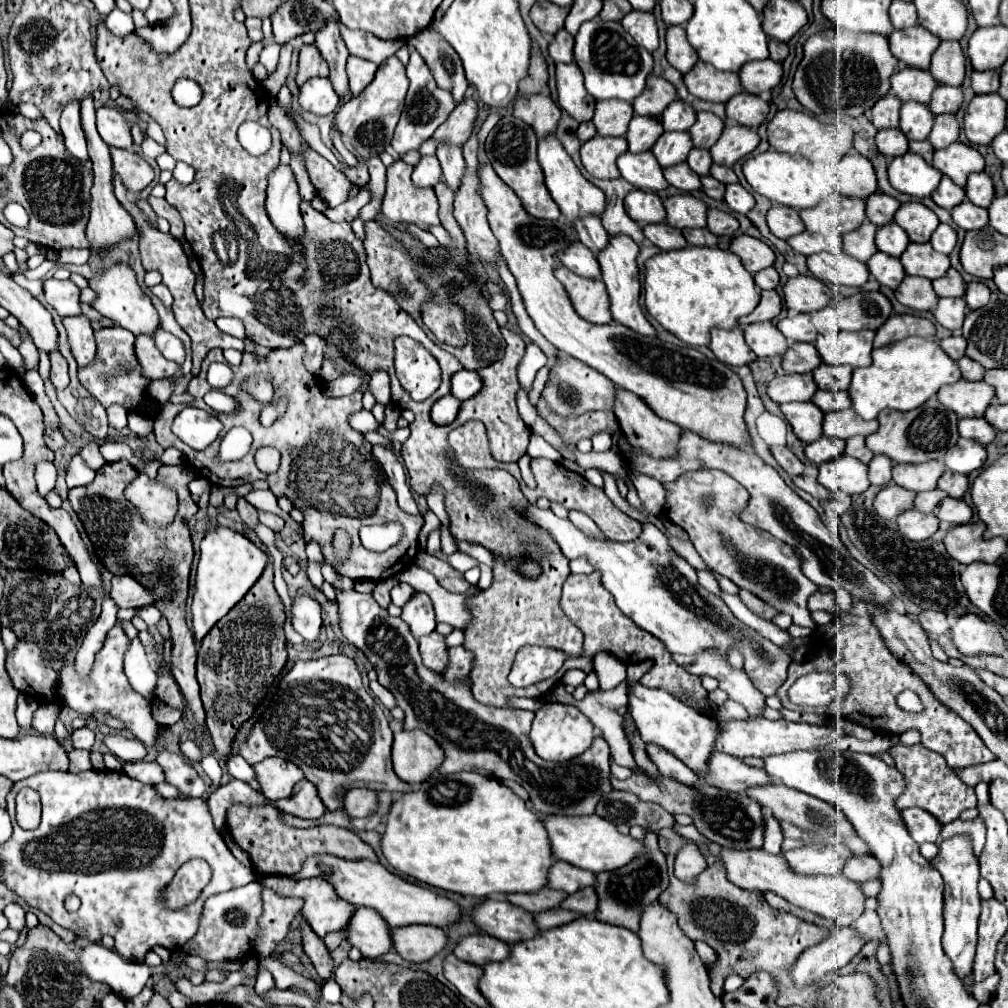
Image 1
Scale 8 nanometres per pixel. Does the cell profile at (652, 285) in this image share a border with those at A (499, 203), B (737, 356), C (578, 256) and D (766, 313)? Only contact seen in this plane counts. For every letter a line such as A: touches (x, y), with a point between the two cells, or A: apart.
A: touches (690, 345)
B: touches (719, 328)
C: apart
D: touches (752, 311)

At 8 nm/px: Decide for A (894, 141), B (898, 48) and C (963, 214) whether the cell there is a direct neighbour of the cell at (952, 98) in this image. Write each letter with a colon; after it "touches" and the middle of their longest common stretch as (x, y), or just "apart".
A: apart
B: apart
C: apart

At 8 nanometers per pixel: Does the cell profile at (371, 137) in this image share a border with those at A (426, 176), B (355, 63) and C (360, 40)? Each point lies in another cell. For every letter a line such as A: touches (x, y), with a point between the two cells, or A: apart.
A: apart
B: touches (368, 83)
C: touches (387, 58)

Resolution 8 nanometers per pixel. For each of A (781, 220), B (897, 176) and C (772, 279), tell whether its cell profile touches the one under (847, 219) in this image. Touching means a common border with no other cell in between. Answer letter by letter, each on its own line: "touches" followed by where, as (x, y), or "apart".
A: touches (802, 220)
B: apart
C: apart

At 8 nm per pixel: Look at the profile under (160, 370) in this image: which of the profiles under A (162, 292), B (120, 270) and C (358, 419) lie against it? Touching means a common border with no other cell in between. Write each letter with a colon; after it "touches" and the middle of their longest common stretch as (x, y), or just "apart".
A: apart
B: touches (145, 334)
C: apart

